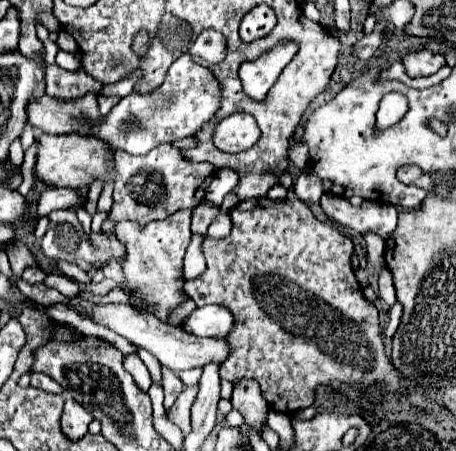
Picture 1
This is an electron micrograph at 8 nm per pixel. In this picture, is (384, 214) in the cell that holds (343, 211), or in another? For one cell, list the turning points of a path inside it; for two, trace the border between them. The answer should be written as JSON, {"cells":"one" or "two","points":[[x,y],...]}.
{"cells":"one","points":[[384,218]]}

